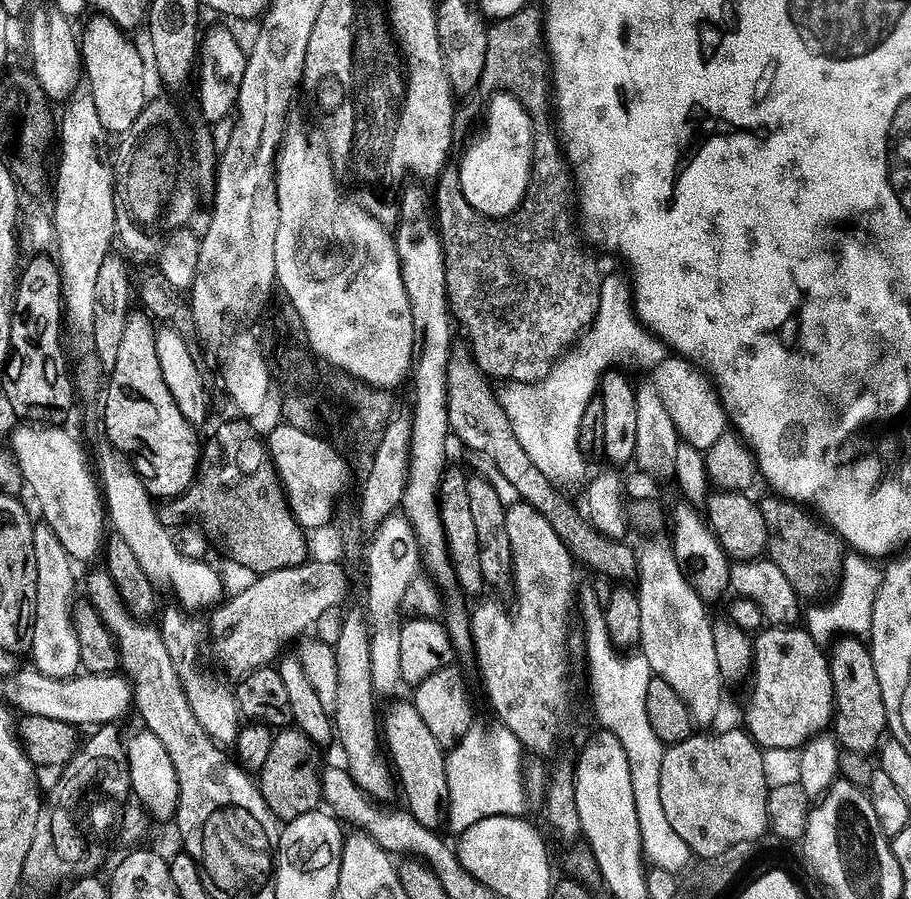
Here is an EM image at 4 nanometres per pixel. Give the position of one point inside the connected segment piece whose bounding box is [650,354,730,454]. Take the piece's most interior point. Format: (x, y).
(689, 395)

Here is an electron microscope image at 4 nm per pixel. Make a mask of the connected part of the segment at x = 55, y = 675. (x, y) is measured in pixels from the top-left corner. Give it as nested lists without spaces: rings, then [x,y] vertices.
[[[43,522],[36,524],[34,558],[38,570],[38,590],[36,618],[32,621],[31,663],[43,676],[54,680],[70,680],[82,668],[78,636],[72,622],[72,591],[76,588],[76,576],[72,573],[74,561],[62,546],[58,534],[54,534],[54,530]]]

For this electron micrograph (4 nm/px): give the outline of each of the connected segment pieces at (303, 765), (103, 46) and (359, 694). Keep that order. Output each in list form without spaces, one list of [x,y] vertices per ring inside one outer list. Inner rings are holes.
[[[295,727],[281,729],[274,737],[270,755],[258,773],[258,787],[267,808],[279,823],[296,821],[304,814],[317,811],[323,801],[320,770],[312,765],[310,760],[314,752],[315,744]]]
[[[96,16],[85,30],[84,36],[80,38],[80,49],[84,74],[88,76],[90,89],[89,95],[98,110],[98,116],[107,133],[117,132],[123,134],[131,128],[138,119],[139,114],[145,109],[148,103],[146,96],[146,66],[137,48],[128,40],[129,36],[123,29],[108,17]]]
[[[363,611],[348,612],[342,622],[342,638],[334,645],[338,662],[338,698],[334,709],[334,736],[344,747],[346,767],[354,782],[365,796],[376,802],[388,800],[394,792],[394,776],[387,761],[378,750],[378,716],[376,702],[378,694],[372,686],[372,637],[370,621]]]

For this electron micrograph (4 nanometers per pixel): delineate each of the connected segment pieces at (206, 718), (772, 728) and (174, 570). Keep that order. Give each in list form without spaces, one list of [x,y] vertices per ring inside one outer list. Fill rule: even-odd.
[[[184,610],[179,611],[166,613],[164,621],[159,621],[158,627],[176,666],[176,672],[180,675],[190,706],[193,707],[194,716],[217,746],[235,745],[242,729],[242,717],[235,691],[231,687],[227,688],[218,677],[211,676],[208,672],[200,672],[198,648],[204,640],[204,624],[195,620],[195,615]]]
[[[768,626],[754,640],[754,681],[752,701],[744,712],[746,731],[761,749],[800,750],[809,741],[833,727],[836,714],[835,682],[825,649],[800,626]]]
[[[104,442],[99,448],[94,460],[98,462],[96,472],[100,481],[106,507],[113,531],[128,544],[138,560],[146,578],[155,589],[162,585],[172,586],[177,598],[187,611],[198,612],[206,606],[213,607],[221,601],[222,580],[219,574],[207,563],[206,560],[186,558],[178,552],[173,531],[162,526],[157,516],[157,505],[153,497],[145,488],[145,484],[137,475],[128,459],[121,455],[111,444]]]

